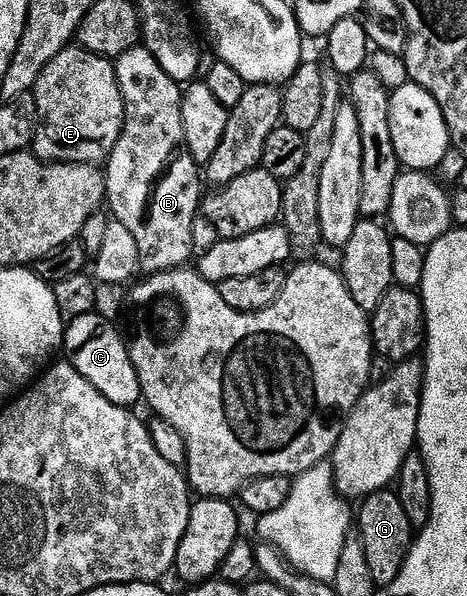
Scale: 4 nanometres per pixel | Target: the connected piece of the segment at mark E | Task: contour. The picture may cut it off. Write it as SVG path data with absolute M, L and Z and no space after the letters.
M69 45L42 69L34 94L37 100L48 99L48 116L43 116L42 126L37 130L34 140L34 154L45 161L61 163L103 164L116 148L120 134L124 132L126 108L120 92L120 82L116 76L116 65L111 59L104 59L79 45Z

